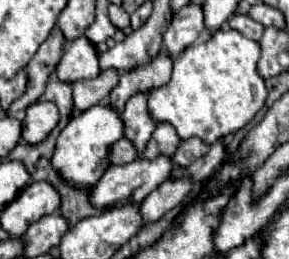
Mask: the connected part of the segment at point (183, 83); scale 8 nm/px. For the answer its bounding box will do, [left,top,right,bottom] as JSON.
[149,29,267,145]

